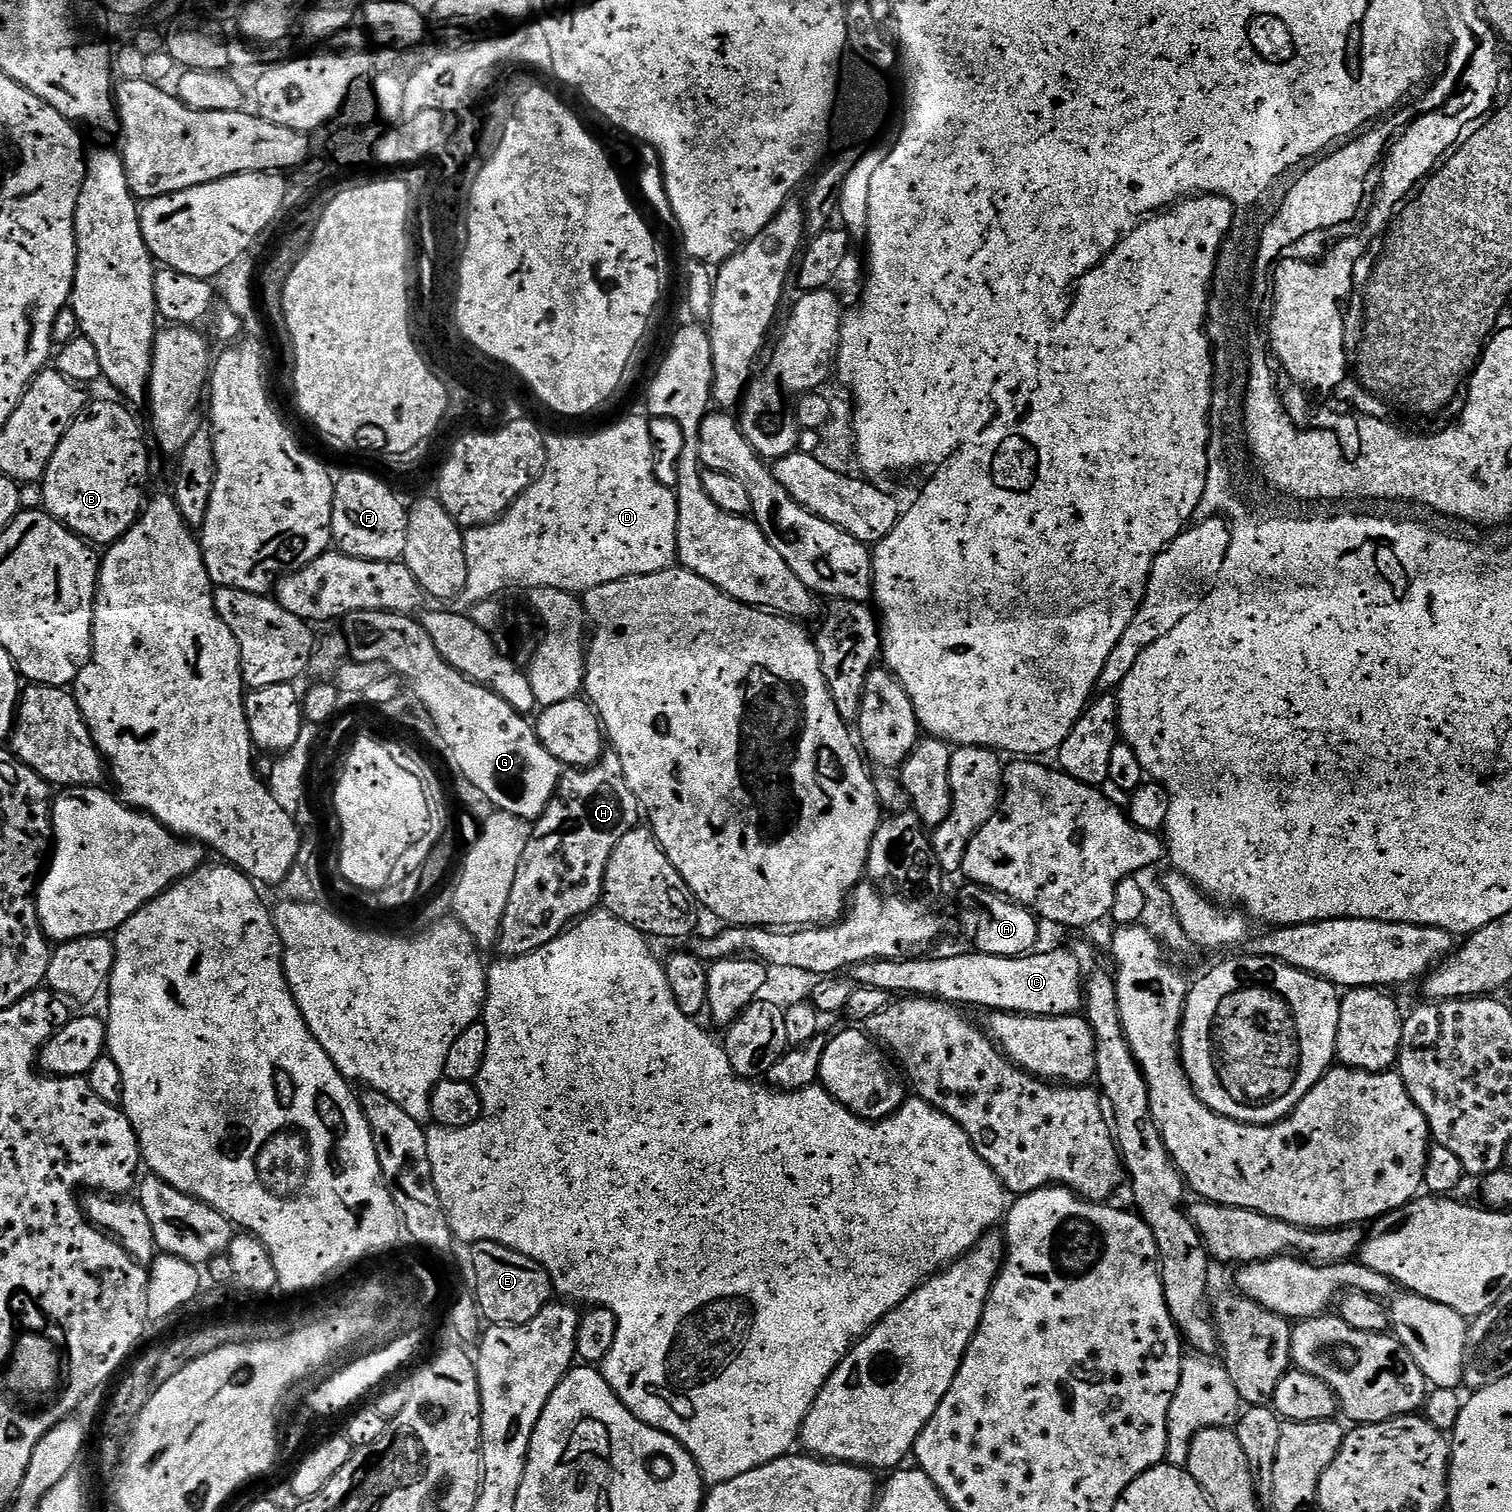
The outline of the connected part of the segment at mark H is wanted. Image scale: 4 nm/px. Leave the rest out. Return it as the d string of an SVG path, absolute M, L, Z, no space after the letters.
M614 750L605 751L600 761L592 764L589 768L577 768L565 771L560 777L560 789L556 791L556 797L548 803L546 810L540 815L539 820L531 825L528 842L524 845L524 853L518 862L518 874L514 874L514 886L510 890L510 902L506 906L504 915L499 917L498 920L498 924L500 924L499 955L504 958L511 958L514 956L524 956L527 952L538 950L542 946L554 942L554 938L558 938L562 933L568 931L580 917L588 915L589 912L597 911L598 905L601 903L604 895L604 875L606 874L606 866L610 862L610 854L614 854L614 846L618 846L620 839L626 834L630 834L630 830L638 827L641 820L642 809L640 801L636 799L636 796L630 790L630 786L624 777L622 762Z

